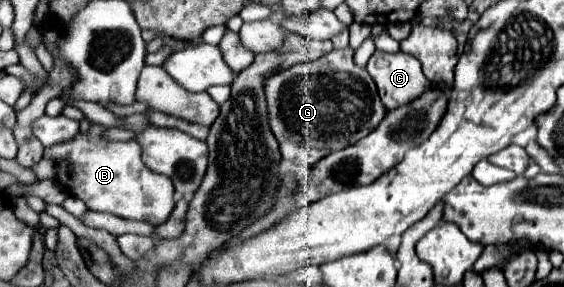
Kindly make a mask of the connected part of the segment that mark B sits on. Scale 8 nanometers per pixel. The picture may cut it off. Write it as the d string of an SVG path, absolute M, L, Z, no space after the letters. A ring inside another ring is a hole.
M91 124L87 132L79 132L69 142L45 148L43 158L55 164L55 180L75 198L83 200L89 210L111 212L129 220L143 220L153 226L163 224L173 206L171 178L149 170L141 160L141 146L131 142L113 142L103 136L105 126Z

